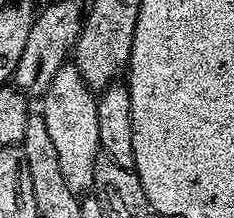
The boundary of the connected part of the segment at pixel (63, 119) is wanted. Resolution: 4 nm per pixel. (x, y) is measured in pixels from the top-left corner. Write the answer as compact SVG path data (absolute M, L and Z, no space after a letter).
M64 64L59 68L59 72L55 72L55 80L51 80L40 102L39 112L47 124L47 133L51 136L67 188L71 188L71 192L78 196L92 191L95 164L101 154L98 99L94 91L90 90L76 66Z

